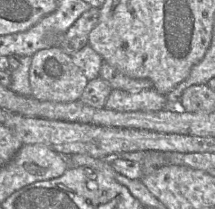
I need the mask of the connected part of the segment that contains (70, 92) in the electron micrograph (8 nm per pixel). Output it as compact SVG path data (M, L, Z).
M53 46L37 51L29 69L32 96L40 101L79 100L88 79L67 53Z

